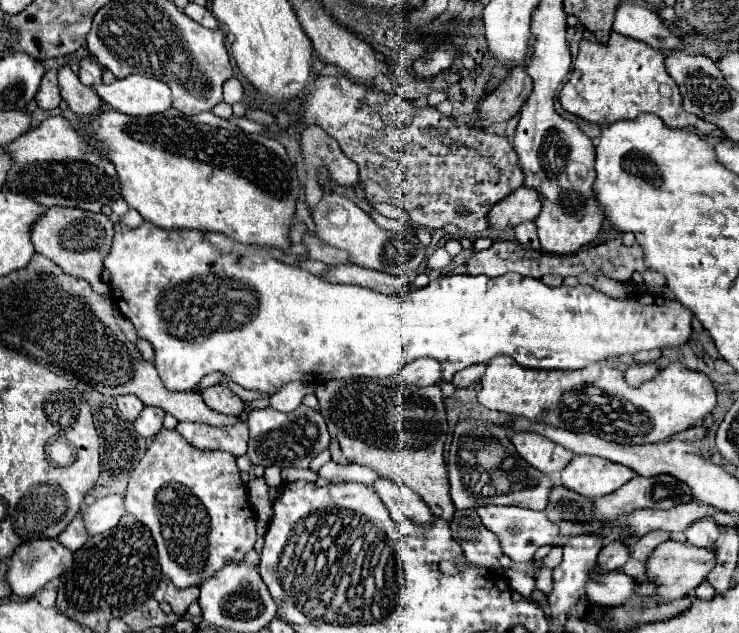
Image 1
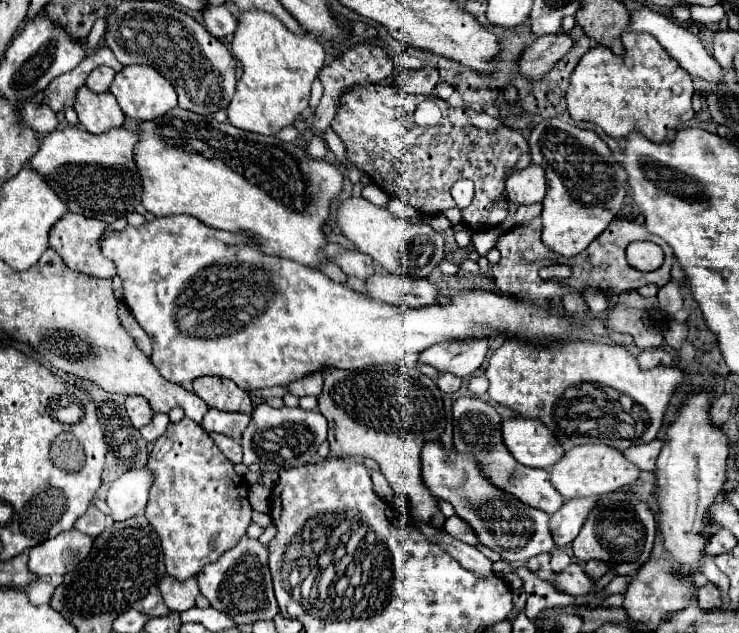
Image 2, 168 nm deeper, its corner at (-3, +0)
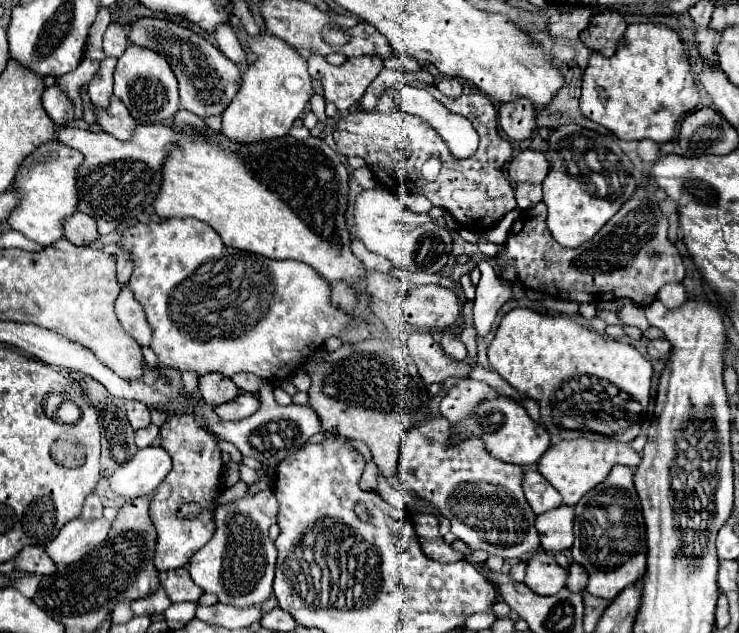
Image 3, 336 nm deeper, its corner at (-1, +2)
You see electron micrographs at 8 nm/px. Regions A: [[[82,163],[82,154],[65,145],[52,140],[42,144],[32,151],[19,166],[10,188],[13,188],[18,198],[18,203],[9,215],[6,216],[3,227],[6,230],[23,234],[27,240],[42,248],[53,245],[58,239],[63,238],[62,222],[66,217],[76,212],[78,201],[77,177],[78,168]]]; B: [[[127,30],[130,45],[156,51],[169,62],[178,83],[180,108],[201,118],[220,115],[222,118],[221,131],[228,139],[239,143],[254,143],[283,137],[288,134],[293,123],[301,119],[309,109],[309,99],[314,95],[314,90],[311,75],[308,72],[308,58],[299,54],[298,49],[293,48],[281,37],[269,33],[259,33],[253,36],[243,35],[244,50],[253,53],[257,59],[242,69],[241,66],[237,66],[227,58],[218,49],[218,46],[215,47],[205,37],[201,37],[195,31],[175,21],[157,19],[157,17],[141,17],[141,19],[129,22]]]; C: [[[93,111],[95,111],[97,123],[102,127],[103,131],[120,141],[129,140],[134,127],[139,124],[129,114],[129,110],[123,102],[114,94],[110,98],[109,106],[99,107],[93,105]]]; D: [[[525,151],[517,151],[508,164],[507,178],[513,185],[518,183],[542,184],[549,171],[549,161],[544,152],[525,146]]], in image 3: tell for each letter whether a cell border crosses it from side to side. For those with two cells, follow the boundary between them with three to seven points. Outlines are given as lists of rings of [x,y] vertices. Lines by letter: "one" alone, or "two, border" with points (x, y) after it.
A: one
B: two, border (243, 69), (240, 74), (237, 90), (220, 116)
C: one
D: one

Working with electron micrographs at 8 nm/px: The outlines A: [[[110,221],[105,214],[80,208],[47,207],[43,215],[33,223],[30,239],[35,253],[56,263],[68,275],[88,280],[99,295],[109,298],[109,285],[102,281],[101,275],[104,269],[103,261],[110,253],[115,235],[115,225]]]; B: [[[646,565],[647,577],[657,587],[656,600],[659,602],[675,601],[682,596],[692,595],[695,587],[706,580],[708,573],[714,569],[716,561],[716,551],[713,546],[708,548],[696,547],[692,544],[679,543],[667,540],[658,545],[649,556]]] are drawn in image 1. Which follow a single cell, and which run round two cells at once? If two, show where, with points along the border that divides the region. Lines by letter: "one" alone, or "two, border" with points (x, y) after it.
A: one
B: one

